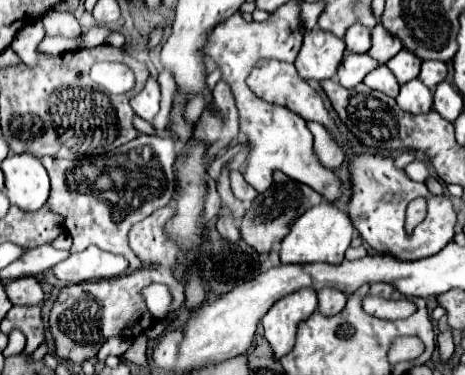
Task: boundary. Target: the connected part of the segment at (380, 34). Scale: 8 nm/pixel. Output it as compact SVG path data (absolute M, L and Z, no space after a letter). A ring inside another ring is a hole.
M375 25L371 31L371 49L369 55L379 63L385 65L391 57L395 57L399 51L403 49L401 41L397 37L393 37L391 33L387 33L387 29L383 29L383 25Z

